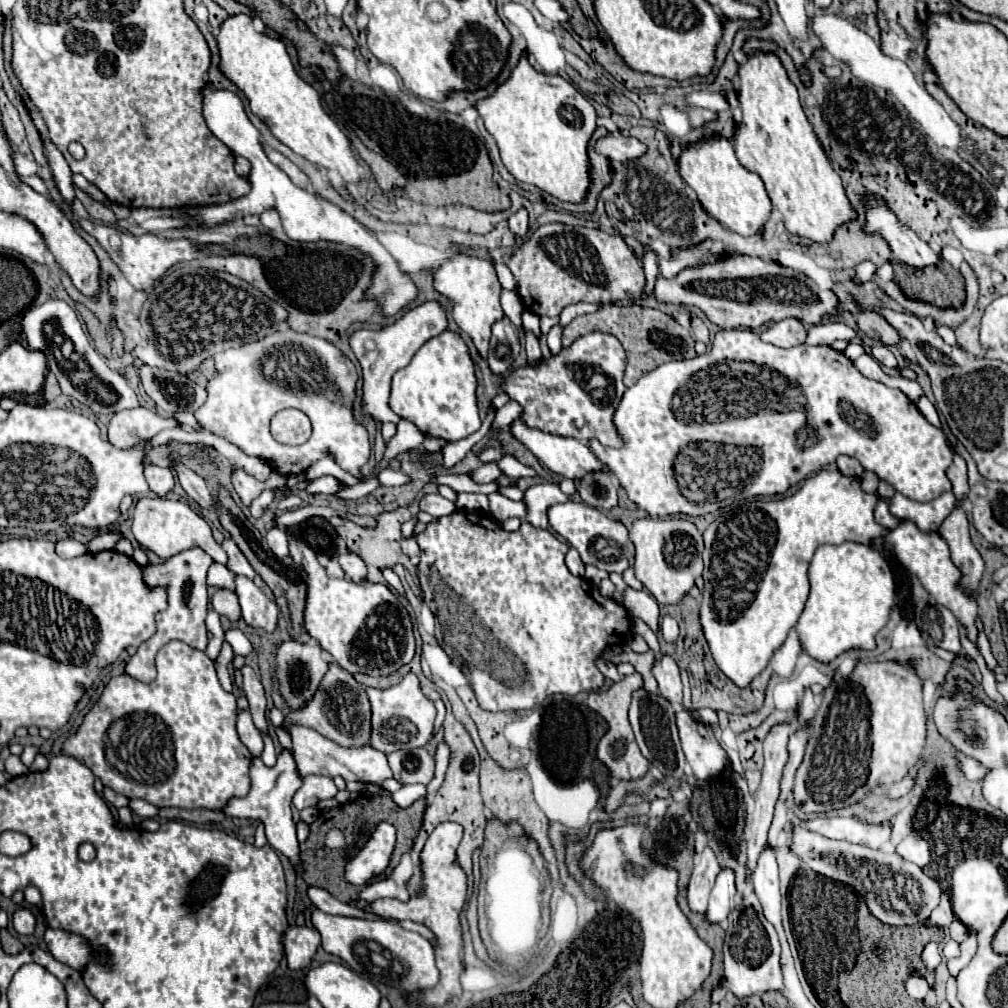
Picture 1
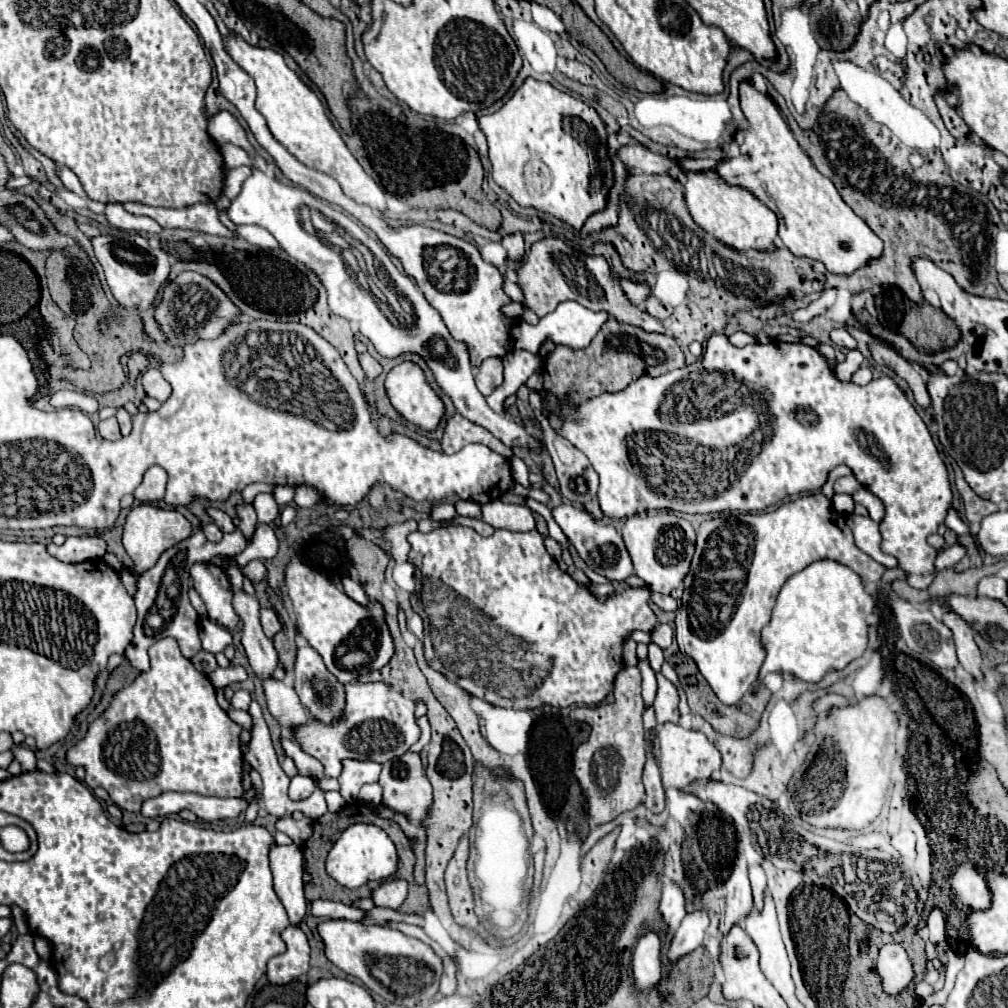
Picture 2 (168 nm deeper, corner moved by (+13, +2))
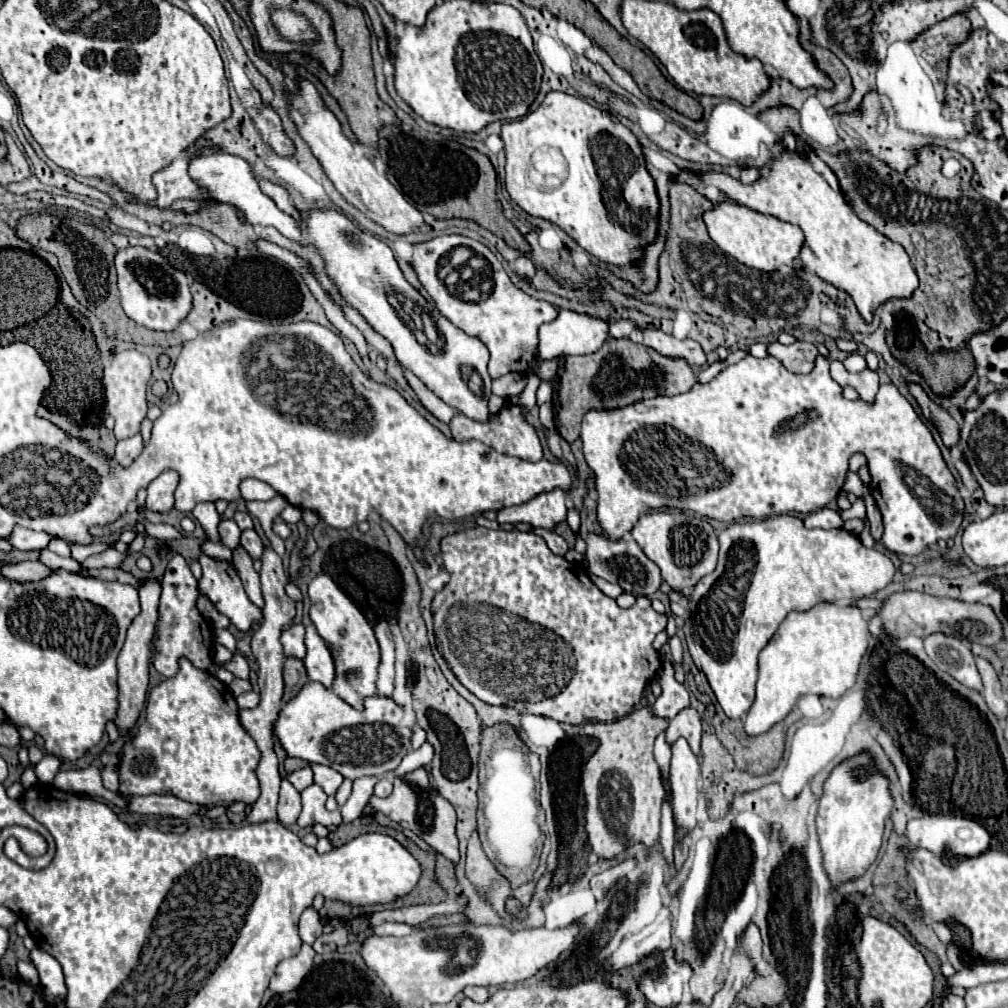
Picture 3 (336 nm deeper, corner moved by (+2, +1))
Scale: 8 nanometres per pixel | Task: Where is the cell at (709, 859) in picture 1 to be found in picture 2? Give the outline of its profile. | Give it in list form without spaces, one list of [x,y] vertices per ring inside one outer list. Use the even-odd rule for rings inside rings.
[[[669,882],[663,886],[659,914],[661,914],[661,920],[667,924],[669,932],[675,932],[685,916],[685,898],[679,886],[669,884]]]

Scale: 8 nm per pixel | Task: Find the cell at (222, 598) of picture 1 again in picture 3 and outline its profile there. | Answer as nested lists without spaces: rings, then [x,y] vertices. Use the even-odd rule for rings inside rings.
[[[202,555],[200,565],[202,593],[224,617],[230,619],[236,629],[248,631],[256,621],[262,621],[262,611],[248,601],[242,581],[232,563]]]

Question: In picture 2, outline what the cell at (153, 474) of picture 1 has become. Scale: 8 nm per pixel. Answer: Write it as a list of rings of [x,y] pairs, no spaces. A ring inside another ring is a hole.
[[[151,466],[145,472],[143,482],[137,486],[133,496],[143,504],[157,502],[165,496],[165,486],[167,486],[167,472],[161,466]]]

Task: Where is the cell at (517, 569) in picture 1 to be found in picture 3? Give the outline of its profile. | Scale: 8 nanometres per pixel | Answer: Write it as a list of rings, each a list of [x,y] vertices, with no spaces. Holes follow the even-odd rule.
[[[474,527],[462,533],[454,533],[442,539],[440,543],[440,567],[450,575],[444,589],[440,589],[430,605],[432,617],[434,617],[434,635],[436,635],[436,647],[444,661],[450,665],[450,671],[456,675],[456,679],[478,699],[490,705],[508,705],[518,709],[520,713],[532,713],[532,715],[544,715],[562,723],[578,725],[582,721],[614,721],[624,715],[628,715],[636,703],[642,699],[644,685],[654,679],[656,671],[660,669],[662,661],[658,657],[658,651],[652,647],[654,637],[666,629],[668,615],[656,613],[652,609],[652,603],[648,597],[638,597],[638,601],[630,609],[620,609],[616,601],[608,595],[604,595],[586,575],[586,569],[578,563],[568,563],[564,557],[554,555],[546,541],[534,533],[520,533],[520,531],[502,531],[502,529],[486,529],[486,527]]]

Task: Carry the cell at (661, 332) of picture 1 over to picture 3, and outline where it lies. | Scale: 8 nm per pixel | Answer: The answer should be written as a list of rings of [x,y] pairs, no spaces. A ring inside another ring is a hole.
[[[610,337],[592,355],[564,357],[558,381],[560,387],[554,397],[556,429],[568,443],[572,443],[580,437],[580,421],[586,411],[616,409],[656,395],[684,393],[694,385],[696,375],[692,365],[688,365],[684,359],[664,357],[662,353],[648,349],[642,343]]]

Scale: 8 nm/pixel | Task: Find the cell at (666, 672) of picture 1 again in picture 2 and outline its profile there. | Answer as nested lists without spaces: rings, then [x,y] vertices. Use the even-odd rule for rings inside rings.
[[[657,674],[657,682],[659,682],[659,690],[657,690],[657,698],[653,704],[655,716],[657,716],[657,724],[679,724],[679,692],[675,688],[675,684],[671,684],[663,674]]]

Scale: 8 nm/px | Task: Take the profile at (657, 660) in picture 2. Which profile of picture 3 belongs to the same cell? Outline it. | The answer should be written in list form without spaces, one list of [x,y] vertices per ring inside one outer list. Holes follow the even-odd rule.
[[[670,661],[662,663],[660,673],[656,673],[656,681],[660,683],[662,693],[656,699],[652,711],[658,717],[668,717],[670,719],[670,717],[674,717],[680,711],[680,707],[688,705],[688,701],[690,701],[688,691],[686,691],[684,685],[680,685],[674,679],[674,665]]]

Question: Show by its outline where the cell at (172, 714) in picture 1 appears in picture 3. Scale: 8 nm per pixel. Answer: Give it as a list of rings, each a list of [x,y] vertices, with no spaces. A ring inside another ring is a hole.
[[[180,657],[178,661],[178,673],[170,679],[164,679],[156,687],[150,689],[144,709],[144,719],[138,723],[136,733],[124,741],[122,745],[122,757],[118,763],[120,773],[120,793],[124,797],[134,795],[150,795],[150,793],[170,793],[186,801],[194,803],[232,803],[242,801],[252,805],[258,795],[258,779],[256,779],[256,765],[260,759],[260,751],[254,743],[254,739],[244,731],[244,727],[238,721],[238,705],[234,701],[234,695],[228,685],[218,681],[208,671],[196,669],[186,657]],[[164,741],[176,741],[178,751],[168,753],[164,751]]]

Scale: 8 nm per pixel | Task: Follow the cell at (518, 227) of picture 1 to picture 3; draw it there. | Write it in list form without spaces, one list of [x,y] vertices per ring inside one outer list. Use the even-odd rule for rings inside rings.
[[[520,255],[520,257],[516,259],[514,267],[516,267],[516,273],[518,273],[520,277],[524,277],[524,279],[532,279],[532,277],[534,277],[536,267],[534,267],[534,263],[532,263],[532,259],[530,259],[528,255]]]

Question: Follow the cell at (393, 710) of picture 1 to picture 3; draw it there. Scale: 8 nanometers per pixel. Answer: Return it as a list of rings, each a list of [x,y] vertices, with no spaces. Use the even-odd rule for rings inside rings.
[[[310,681],[300,689],[300,693],[292,701],[288,701],[282,707],[280,717],[274,725],[274,735],[276,735],[276,739],[280,739],[282,747],[286,749],[286,753],[290,757],[300,757],[310,763],[328,765],[328,767],[340,771],[346,779],[356,781],[360,777],[384,775],[386,771],[394,771],[400,765],[402,757],[408,751],[412,751],[412,745],[410,745],[412,729],[402,725],[402,717],[404,717],[404,707],[396,705],[394,699],[390,699],[390,697],[384,697],[384,695],[366,697],[366,707],[360,711],[360,709],[348,705],[346,701],[342,701],[336,693],[332,693],[324,685]]]

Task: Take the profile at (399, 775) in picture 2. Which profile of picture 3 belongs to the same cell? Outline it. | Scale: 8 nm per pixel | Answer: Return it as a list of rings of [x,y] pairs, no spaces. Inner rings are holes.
[[[418,767],[416,771],[404,775],[404,777],[394,777],[394,791],[386,799],[376,799],[372,797],[370,803],[374,805],[376,811],[388,815],[392,821],[400,823],[404,829],[414,831],[418,837],[422,837],[430,847],[434,847],[438,853],[448,857],[452,863],[458,861],[458,839],[454,833],[456,825],[456,811],[454,807],[430,785],[428,771],[424,767]]]

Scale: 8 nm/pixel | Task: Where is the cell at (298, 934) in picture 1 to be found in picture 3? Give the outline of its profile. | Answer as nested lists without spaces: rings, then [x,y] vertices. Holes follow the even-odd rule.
[[[304,943],[298,955],[294,955],[292,959],[280,961],[274,977],[270,979],[270,989],[274,993],[294,991],[302,983],[302,979],[310,973],[310,969],[314,965],[314,955],[316,955],[316,951]]]

